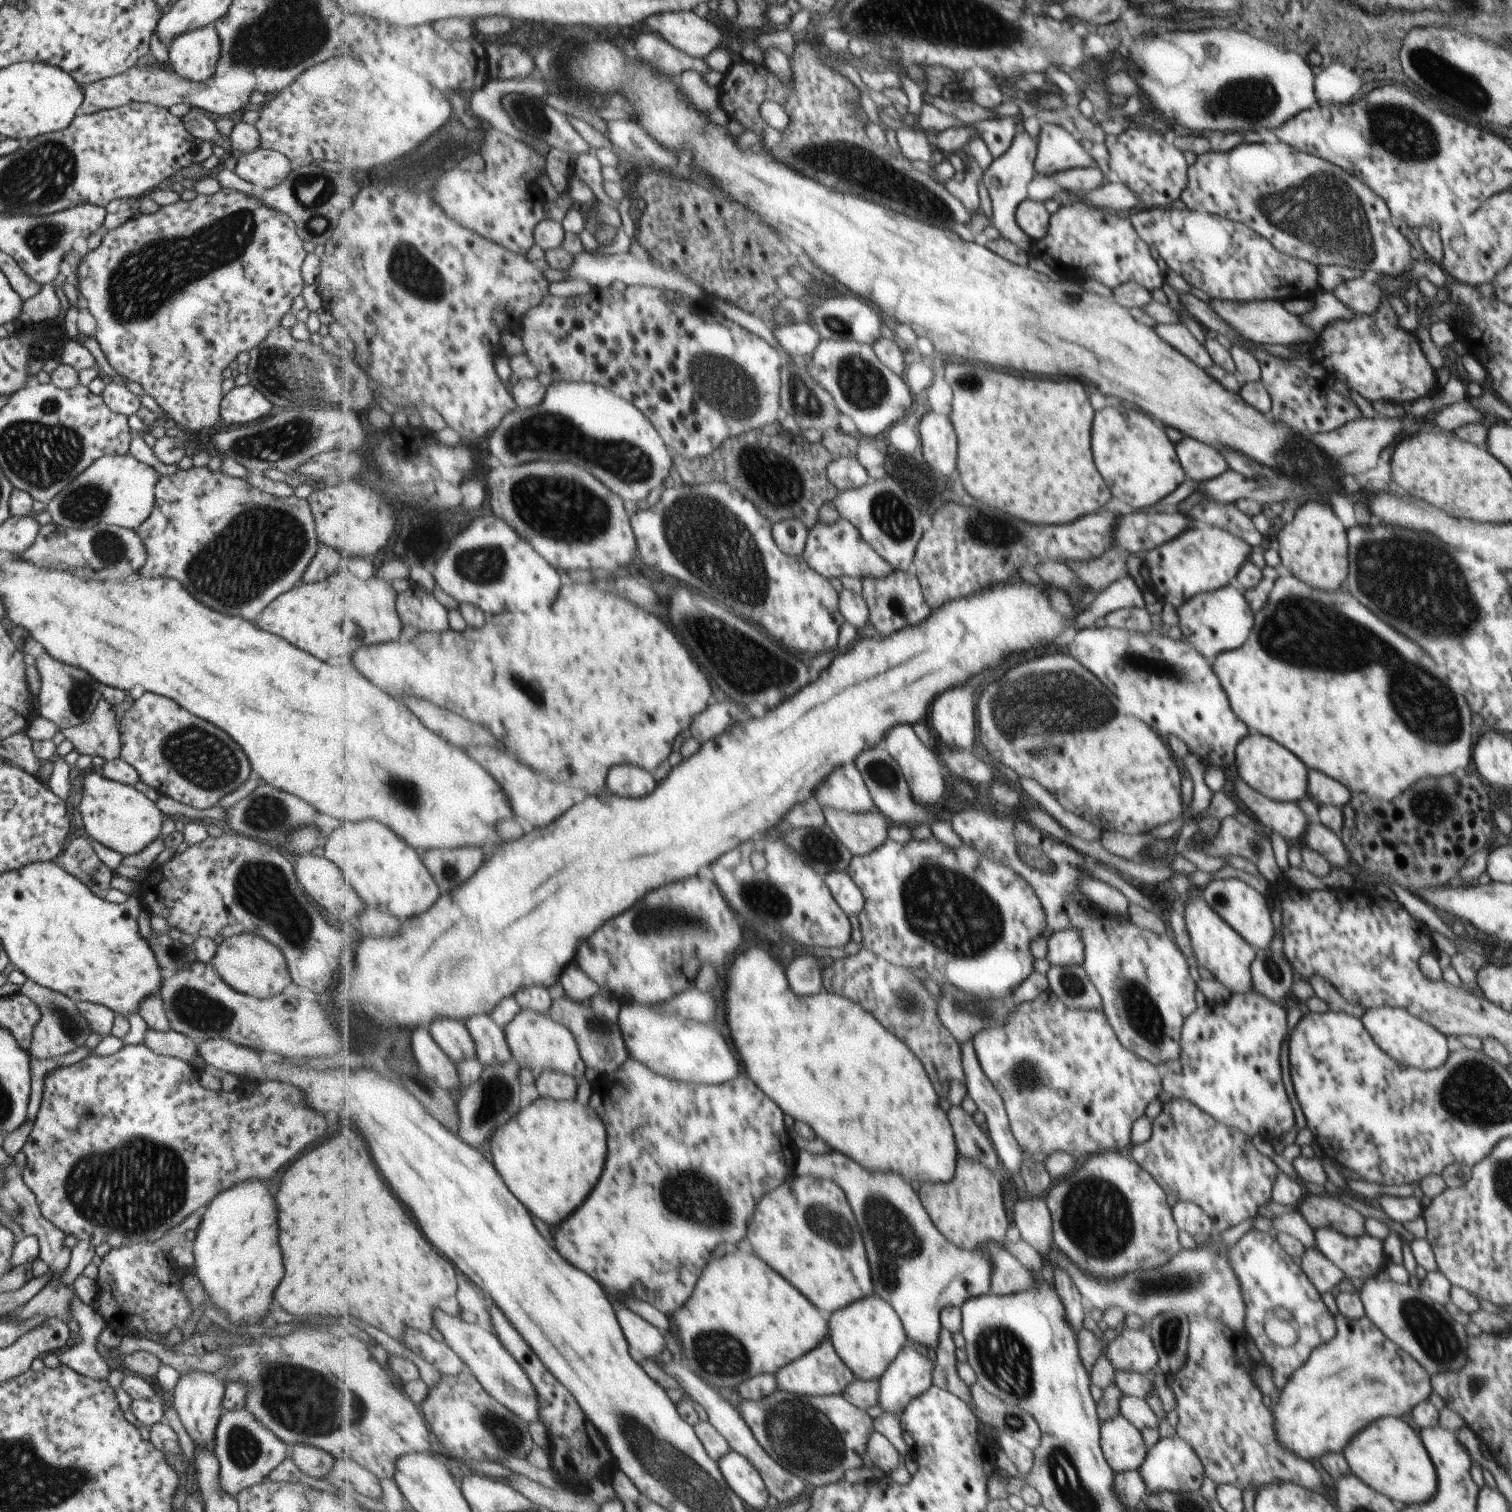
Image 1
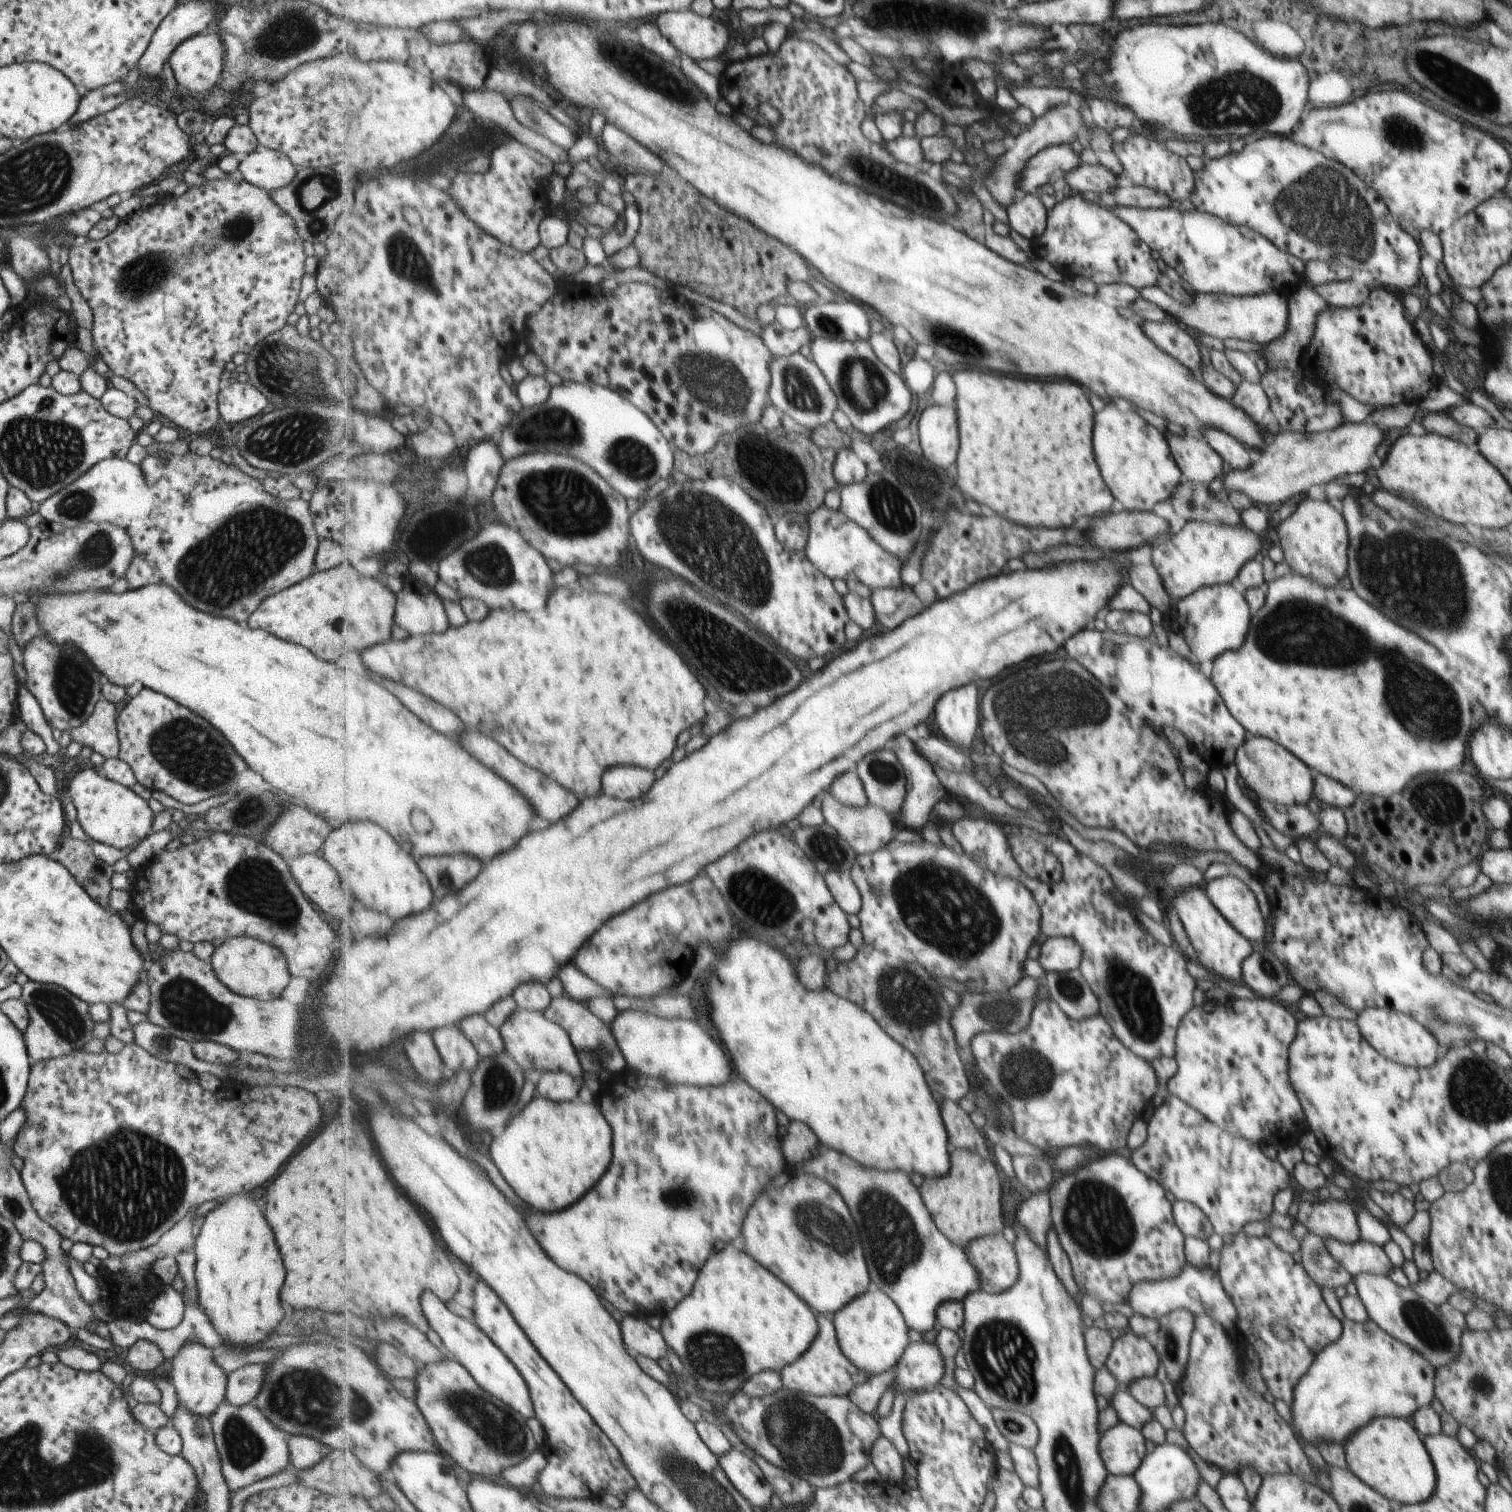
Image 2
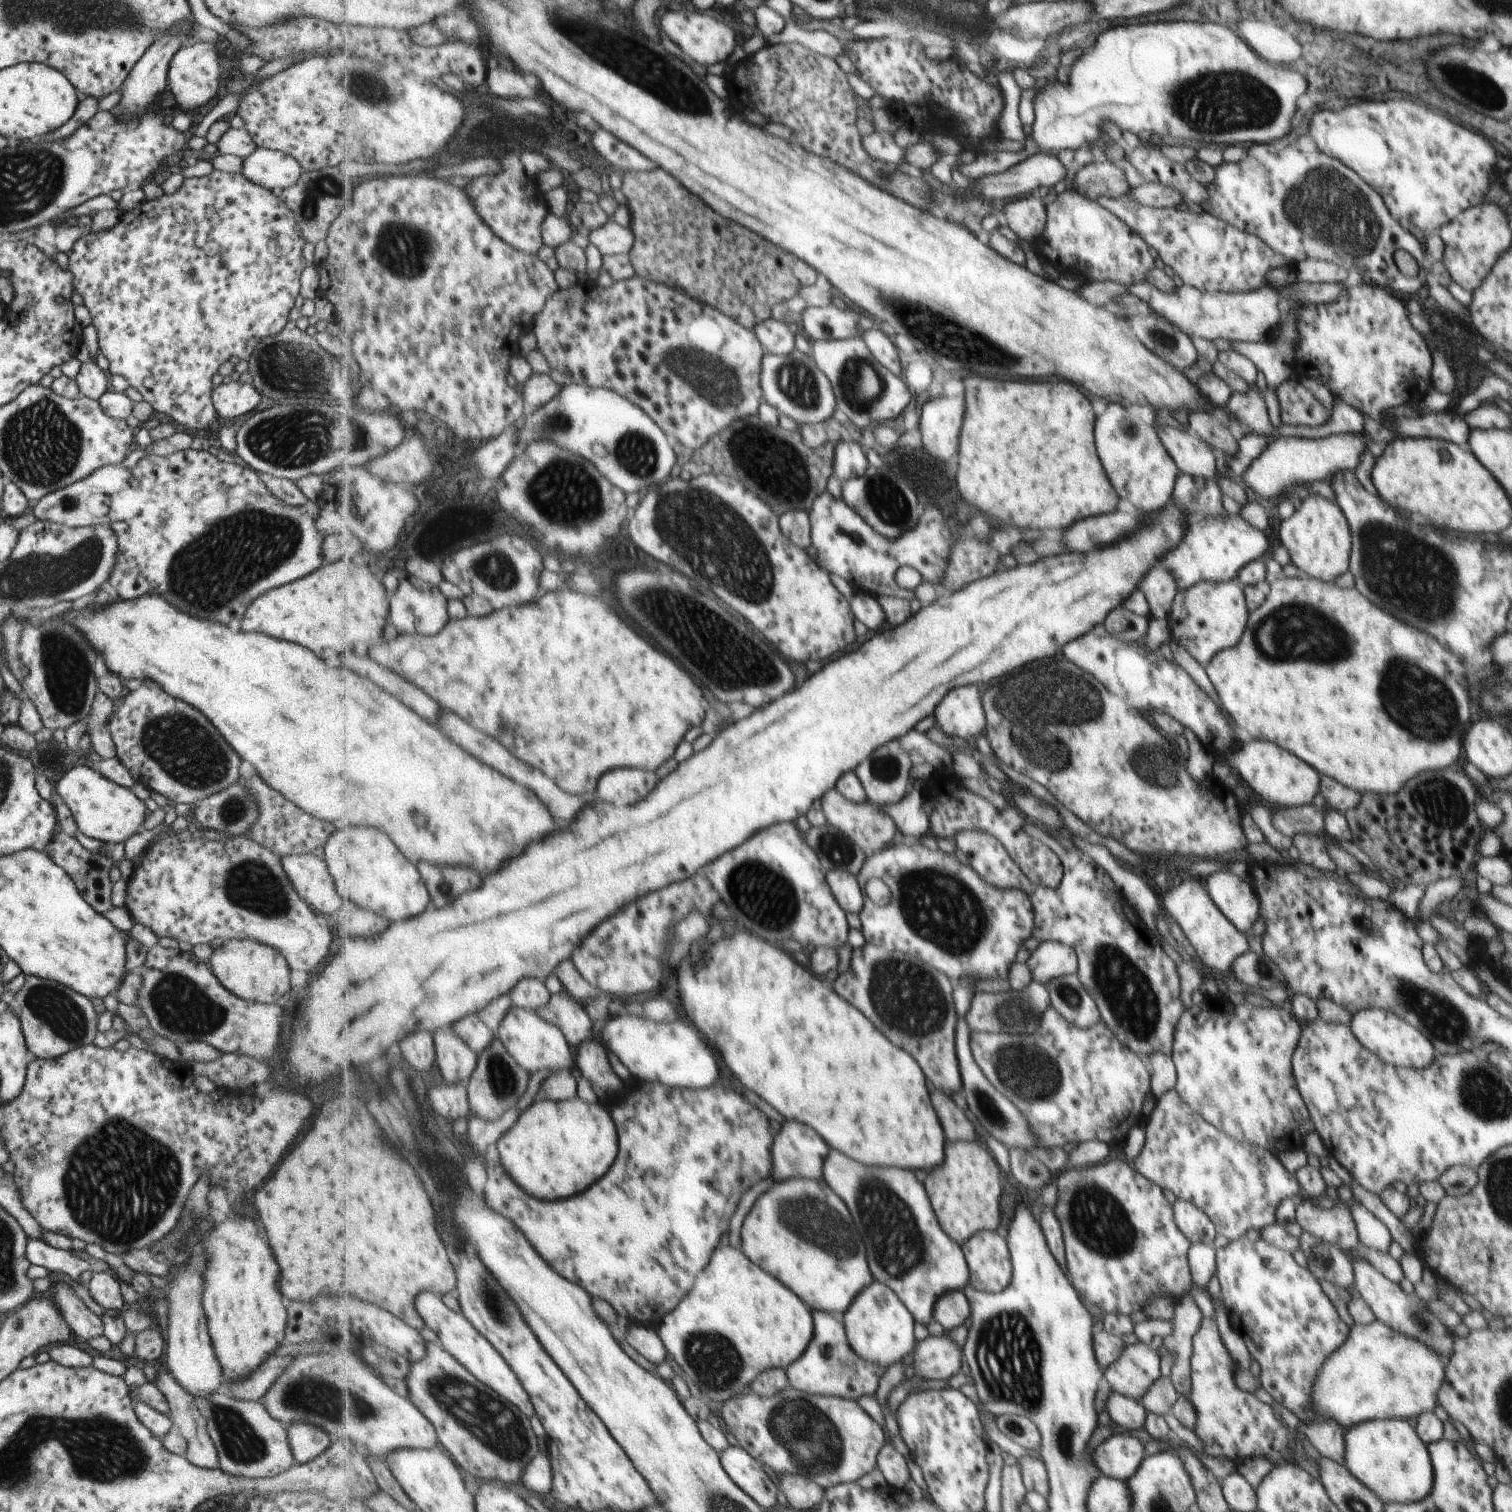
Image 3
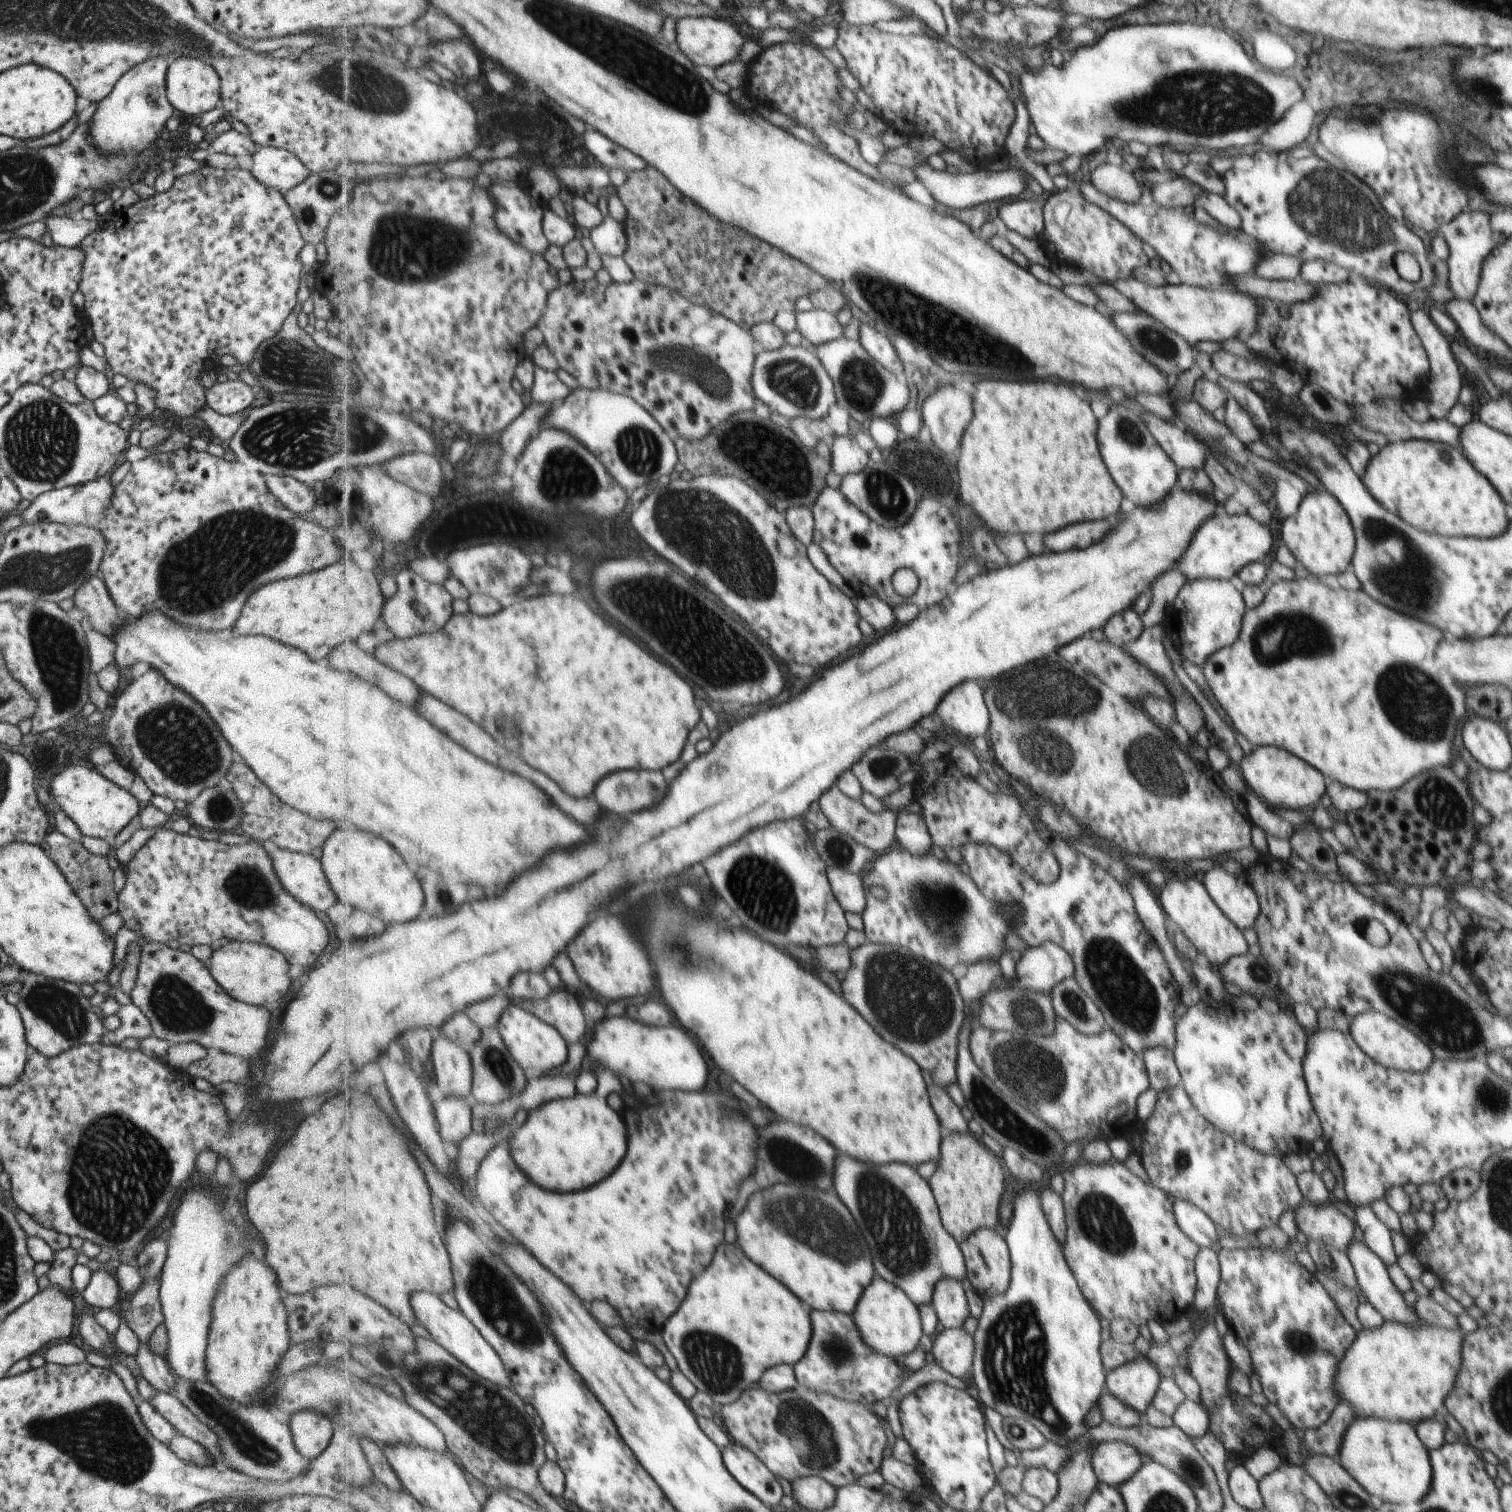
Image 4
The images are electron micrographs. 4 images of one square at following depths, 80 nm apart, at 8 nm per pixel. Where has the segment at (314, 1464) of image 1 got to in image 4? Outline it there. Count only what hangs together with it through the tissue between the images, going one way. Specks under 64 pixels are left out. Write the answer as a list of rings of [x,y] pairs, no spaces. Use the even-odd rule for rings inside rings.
[[[309,1409],[291,1414],[288,1429],[299,1454],[310,1461],[328,1445],[333,1431],[322,1412]]]

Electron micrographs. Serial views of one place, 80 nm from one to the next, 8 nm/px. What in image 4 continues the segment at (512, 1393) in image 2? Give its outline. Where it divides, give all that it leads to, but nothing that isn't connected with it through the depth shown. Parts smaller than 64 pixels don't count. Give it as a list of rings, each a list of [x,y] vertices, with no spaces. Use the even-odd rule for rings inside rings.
[[[419,1291],[412,1296],[412,1307],[416,1312],[418,1322],[421,1323],[445,1350],[453,1353],[461,1362],[468,1365],[475,1372],[478,1372],[481,1377],[492,1380],[501,1387],[511,1386],[512,1378],[508,1371],[504,1360],[500,1354],[489,1344],[488,1340],[480,1333],[477,1325],[465,1316],[465,1313],[460,1309],[454,1309],[447,1306],[440,1295],[427,1291]]]

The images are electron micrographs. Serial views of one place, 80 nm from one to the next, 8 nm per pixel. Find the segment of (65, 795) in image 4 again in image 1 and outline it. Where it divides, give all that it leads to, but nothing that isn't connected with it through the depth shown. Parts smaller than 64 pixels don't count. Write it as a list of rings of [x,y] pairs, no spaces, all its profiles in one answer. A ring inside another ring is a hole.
[[[93,772],[83,778],[76,777],[75,782],[80,791],[75,806],[83,821],[82,834],[88,840],[97,841],[125,857],[137,854],[153,840],[162,837],[161,822],[166,816],[133,786],[108,780]]]

